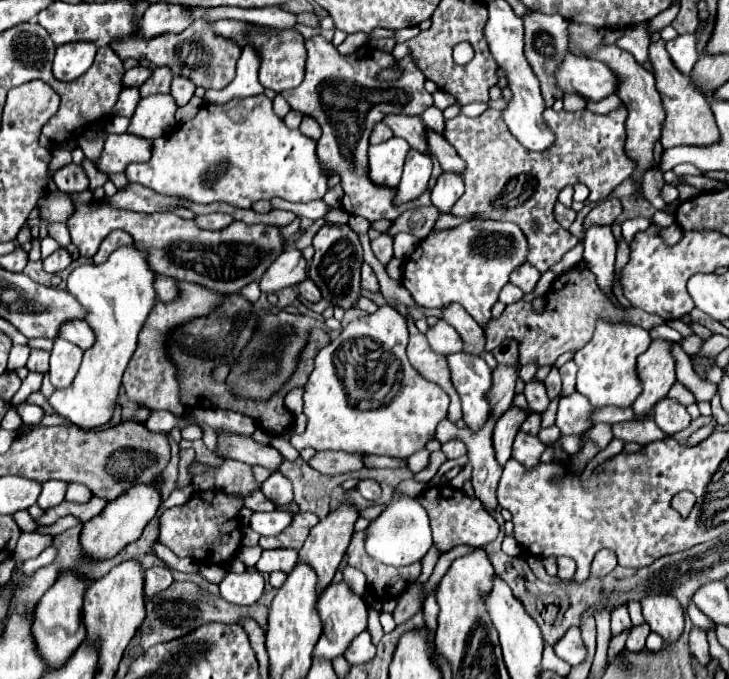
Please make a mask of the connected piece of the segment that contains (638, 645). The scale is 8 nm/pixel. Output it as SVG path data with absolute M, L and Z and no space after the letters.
M648 622L640 624L640 626L634 626L628 640L626 640L626 650L630 652L640 652L644 648L644 642L646 642L646 636L650 634L650 626Z

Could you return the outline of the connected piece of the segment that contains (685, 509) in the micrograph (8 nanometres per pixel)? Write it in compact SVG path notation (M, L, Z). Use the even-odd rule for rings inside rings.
M680 492L680 494L676 494L676 498L672 500L672 506L680 512L680 516L682 518L688 518L688 514L690 514L690 510L694 508L694 494L692 492Z

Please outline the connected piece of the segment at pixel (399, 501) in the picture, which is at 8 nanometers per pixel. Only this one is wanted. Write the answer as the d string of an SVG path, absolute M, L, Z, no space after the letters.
M392 492L390 500L386 502L386 508L380 512L378 518L370 520L366 528L366 540L364 548L366 554L374 560L388 564L388 566L410 566L426 556L426 552L432 546L432 532L430 532L430 518L424 506L420 504L418 496L410 496L404 492Z

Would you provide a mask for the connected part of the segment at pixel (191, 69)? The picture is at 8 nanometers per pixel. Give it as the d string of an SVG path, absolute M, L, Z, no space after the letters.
M194 20L184 32L180 34L164 34L154 40L122 40L122 42L112 42L110 44L116 54L126 60L126 58L146 58L154 66L164 66L168 64L174 72L174 76L188 76L194 84L202 88L224 88L234 80L236 72L236 60L240 58L242 48L234 44L232 40L214 34L208 26L206 20Z

